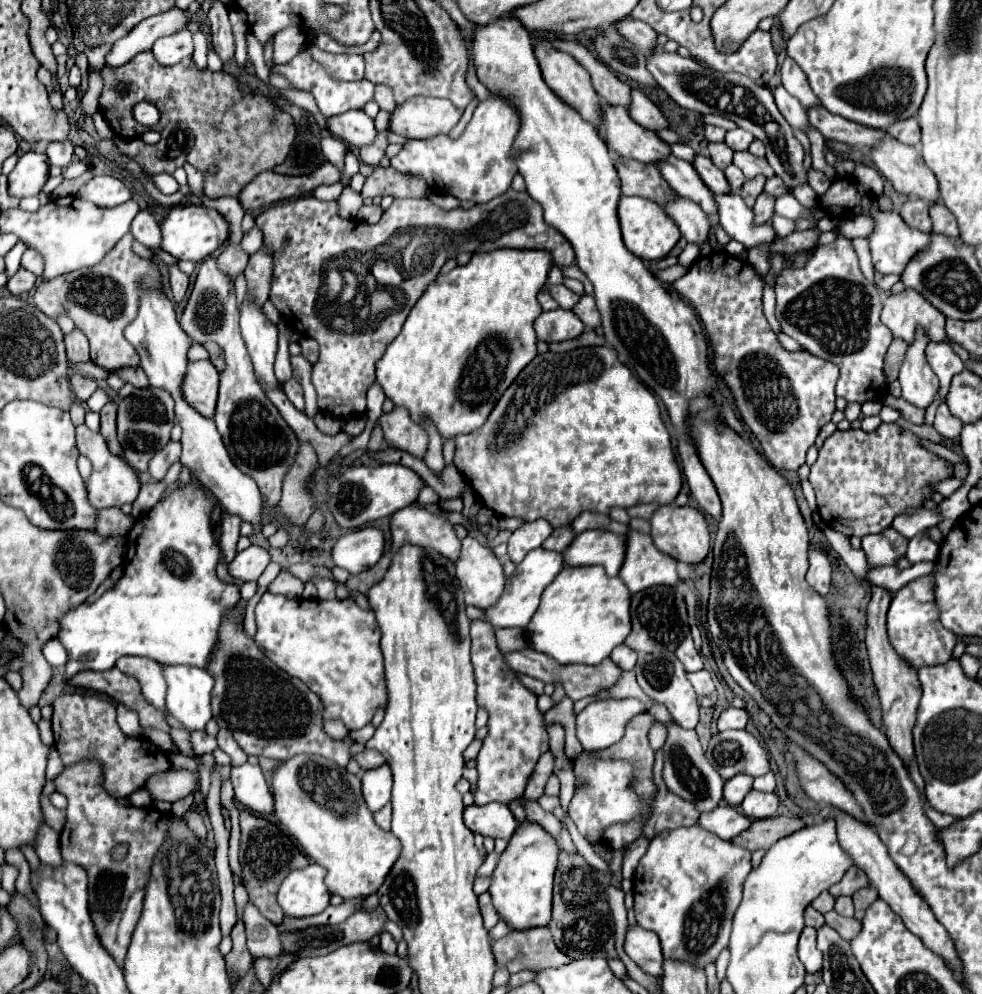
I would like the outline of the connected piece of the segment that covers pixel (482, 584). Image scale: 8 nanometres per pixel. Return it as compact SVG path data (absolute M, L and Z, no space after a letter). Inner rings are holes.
M472 536L462 540L462 552L456 560L456 578L464 588L466 604L482 610L496 604L506 584L500 560L488 546L482 546Z

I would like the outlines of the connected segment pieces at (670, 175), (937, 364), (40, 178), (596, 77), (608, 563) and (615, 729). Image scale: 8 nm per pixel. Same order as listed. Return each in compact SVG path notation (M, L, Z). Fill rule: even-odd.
M670 156L668 160L656 164L660 174L664 176L664 180L684 198L696 202L706 216L710 218L712 228L718 226L718 212L716 212L716 200L714 200L714 192L708 190L708 186L700 180L696 168L676 156Z
M930 342L926 348L926 358L939 380L937 397L925 413L925 424L933 425L937 408L941 401L945 401L952 378L964 370L964 362L956 356L948 342Z
M26 152L20 156L16 168L8 174L8 194L14 198L38 196L48 180L46 154Z
M554 40L552 44L556 50L568 52L576 62L580 62L590 72L594 90L600 94L600 98L606 104L624 106L628 110L632 88L626 82L622 82L608 66L604 66L600 60L596 60L588 48L584 48L578 42L568 42L568 40Z
M586 530L572 540L572 544L564 550L564 566L576 568L576 566L602 566L608 576L618 576L622 560L624 560L624 544L626 536L616 536L606 530Z
M636 698L588 704L576 718L576 736L586 750L604 750L624 736L624 724L644 710Z

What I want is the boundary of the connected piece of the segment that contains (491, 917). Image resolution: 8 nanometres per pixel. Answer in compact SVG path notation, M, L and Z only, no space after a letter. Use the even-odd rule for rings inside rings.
M488 892L480 894L480 896L478 896L478 902L480 902L480 912L482 912L482 918L484 918L484 928L486 928L486 930L492 930L492 928L498 924L500 916L498 916L496 908L492 906L490 894L488 894Z

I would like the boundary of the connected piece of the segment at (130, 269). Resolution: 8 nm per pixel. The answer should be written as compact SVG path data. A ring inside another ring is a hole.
M126 234L96 266L82 268L56 280L42 282L34 292L34 304L50 318L60 312L70 312L70 318L90 340L90 358L100 368L114 372L126 366L138 366L140 358L132 344L124 338L124 328L136 318L140 306L140 292L162 290L162 276L154 262L132 252L132 234Z

